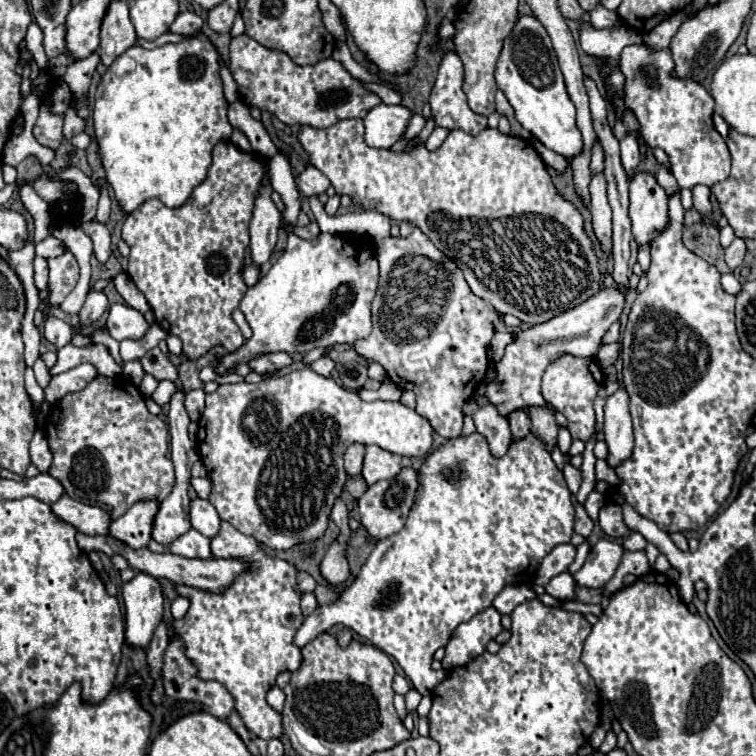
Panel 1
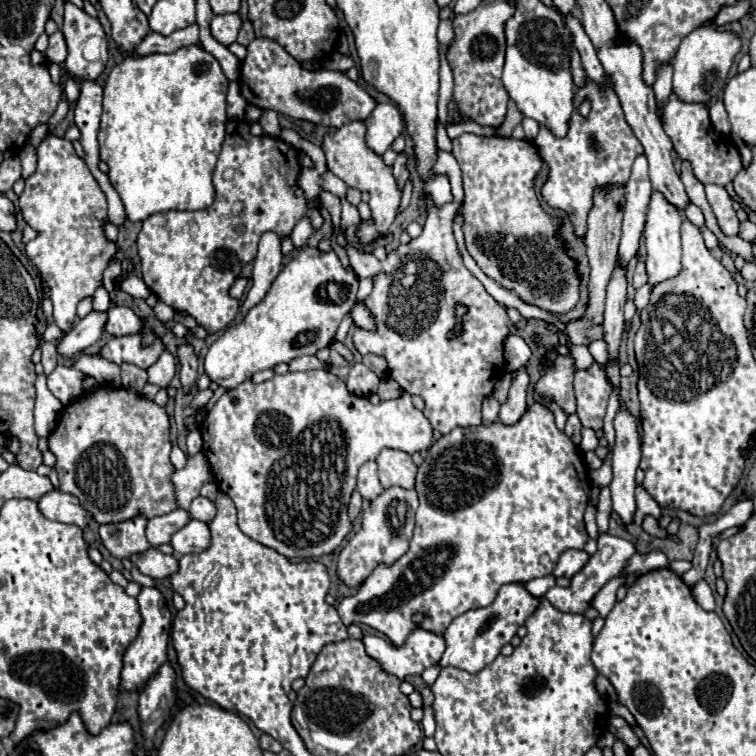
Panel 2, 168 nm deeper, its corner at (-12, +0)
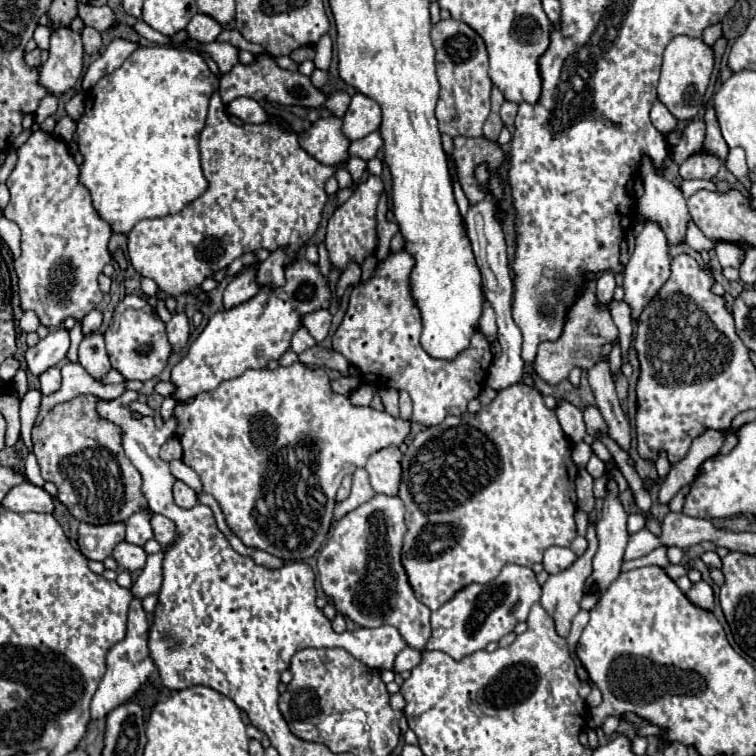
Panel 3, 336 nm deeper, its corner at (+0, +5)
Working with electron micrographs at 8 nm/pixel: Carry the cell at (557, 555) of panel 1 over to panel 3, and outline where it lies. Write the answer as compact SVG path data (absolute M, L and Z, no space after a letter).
M548 547L548 551L544 553L542 565L548 573L560 573L568 569L574 561L576 561L576 555L568 547Z

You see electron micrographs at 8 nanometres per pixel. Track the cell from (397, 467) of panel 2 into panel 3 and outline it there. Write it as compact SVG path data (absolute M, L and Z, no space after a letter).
M390 445L378 453L374 453L368 463L366 471L370 475L370 483L376 493L384 495L398 495L398 485L400 485L400 461L402 453L398 447Z

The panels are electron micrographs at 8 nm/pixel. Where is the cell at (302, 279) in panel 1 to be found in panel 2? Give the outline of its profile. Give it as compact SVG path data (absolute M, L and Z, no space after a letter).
M310 246L300 248L272 282L264 300L250 308L244 322L226 330L224 340L216 340L210 346L204 360L206 374L220 386L232 390L260 370L328 348L338 324L346 316L352 316L358 328L368 328L372 332L376 320L372 320L372 312L368 312L364 300L356 300L358 286L360 280L356 272L344 268L334 250L320 252Z

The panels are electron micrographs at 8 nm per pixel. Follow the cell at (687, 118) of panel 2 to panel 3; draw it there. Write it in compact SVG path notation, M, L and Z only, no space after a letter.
M694 153L680 165L682 179L712 179L720 169L720 161L710 153Z

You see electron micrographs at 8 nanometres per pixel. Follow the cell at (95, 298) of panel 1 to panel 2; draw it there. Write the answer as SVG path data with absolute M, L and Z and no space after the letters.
M92 310L68 334L64 334L62 342L58 344L58 354L70 358L70 356L84 352L88 346L96 344L100 340L100 336L104 334L106 322L108 322L108 312Z

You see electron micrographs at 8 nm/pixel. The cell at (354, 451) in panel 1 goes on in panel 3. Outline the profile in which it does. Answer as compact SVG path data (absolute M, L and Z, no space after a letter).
M356 469L352 477L354 477L354 481L352 481L352 491L350 491L350 495L348 495L344 501L336 503L332 523L338 523L346 513L354 511L356 507L360 507L362 503L366 503L368 499L374 497L374 491L372 491L372 485L370 485L370 479L368 479L366 469Z

